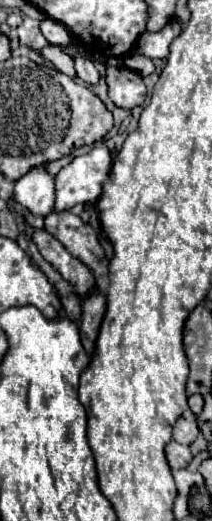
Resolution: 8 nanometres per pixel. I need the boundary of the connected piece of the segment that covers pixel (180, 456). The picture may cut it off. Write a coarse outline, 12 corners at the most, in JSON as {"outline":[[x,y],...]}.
{"outline":[[170,440],[166,458],[172,470],[186,468],[192,454],[188,446]]}

